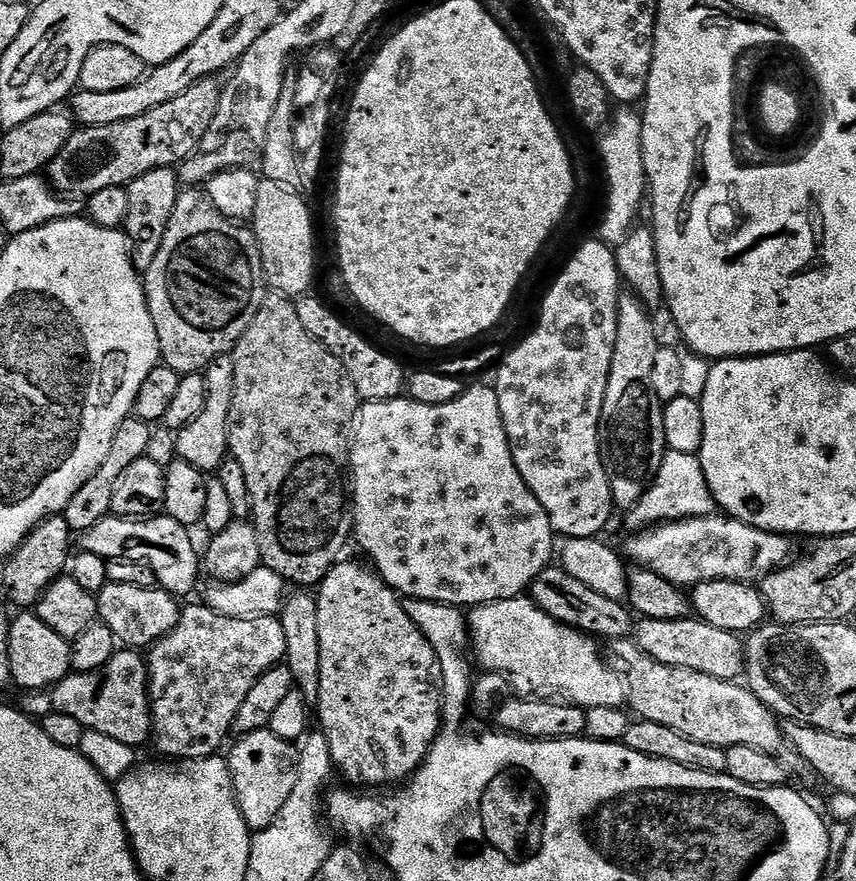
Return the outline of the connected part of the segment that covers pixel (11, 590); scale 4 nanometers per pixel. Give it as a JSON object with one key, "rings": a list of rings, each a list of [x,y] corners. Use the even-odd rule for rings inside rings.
{"rings":[[[63,515],[52,516],[38,525],[20,544],[18,551],[5,561],[4,592],[18,610],[33,609],[54,581],[60,579],[69,567],[72,533]]]}

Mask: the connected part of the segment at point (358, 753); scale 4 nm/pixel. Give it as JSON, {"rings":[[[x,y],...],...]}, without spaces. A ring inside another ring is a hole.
{"rings":[[[337,562],[318,585],[318,646],[322,650],[318,702],[320,724],[330,746],[332,762],[352,786],[399,785],[412,777],[428,758],[428,749],[442,731],[442,689],[436,652],[410,618],[394,589],[371,567]]]}

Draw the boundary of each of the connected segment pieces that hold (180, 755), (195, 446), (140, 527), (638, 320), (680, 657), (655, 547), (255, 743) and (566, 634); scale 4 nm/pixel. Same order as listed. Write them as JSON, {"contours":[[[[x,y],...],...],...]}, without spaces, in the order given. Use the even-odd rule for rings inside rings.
{"contours":[[[[203,603],[185,607],[180,621],[172,632],[153,644],[146,656],[148,665],[148,695],[152,706],[152,735],[161,757],[173,761],[204,760],[221,751],[224,739],[232,732],[234,718],[238,718],[238,706],[246,702],[246,694],[254,682],[271,668],[283,665],[286,654],[286,632],[276,616],[259,616],[253,620],[220,616]]],[[[231,355],[220,356],[204,369],[202,375],[206,384],[206,406],[203,407],[202,414],[198,414],[194,422],[190,422],[190,426],[175,433],[175,455],[190,466],[197,468],[199,472],[216,474],[230,456],[228,423],[230,422],[230,402],[234,402],[234,366]]],[[[110,514],[79,537],[79,547],[107,562],[140,564],[155,574],[161,589],[172,597],[183,598],[195,590],[196,579],[202,576],[202,556],[192,545],[192,535],[167,514],[153,516],[151,520],[124,520]]],[[[631,294],[621,295],[618,302],[618,334],[614,338],[614,358],[610,358],[610,378],[606,382],[606,398],[602,402],[602,414],[600,415],[600,457],[602,458],[602,466],[606,470],[606,478],[610,482],[610,494],[612,495],[613,505],[617,509],[624,508],[623,510],[630,510],[646,494],[646,490],[652,485],[654,478],[658,474],[658,470],[662,466],[664,453],[668,451],[666,430],[662,426],[664,405],[660,403],[659,398],[654,394],[652,383],[650,382],[650,374],[654,370],[654,358],[662,347],[662,340],[656,337],[656,328],[652,325],[648,316],[650,316],[649,311],[643,304],[636,301],[635,296]]],[[[699,618],[670,622],[641,619],[634,628],[634,643],[644,655],[658,664],[669,664],[733,682],[744,676],[745,641],[737,633],[718,630]]],[[[724,514],[673,520],[633,536],[636,537],[628,544],[627,559],[636,560],[632,562],[677,586],[709,584],[715,580],[759,582],[793,559],[793,541],[789,537],[763,532]]],[[[267,730],[251,732],[235,741],[232,753],[227,753],[228,769],[232,775],[232,789],[238,802],[238,810],[253,833],[269,826],[282,814],[282,806],[294,794],[294,782],[298,782],[296,769],[297,749]]],[[[515,596],[509,600],[499,600],[493,604],[481,604],[469,611],[466,625],[470,637],[470,652],[475,663],[484,667],[483,671],[505,676],[513,684],[515,691],[525,698],[539,698],[553,702],[567,702],[585,710],[594,706],[608,706],[610,708],[624,708],[626,704],[626,684],[616,672],[608,669],[606,661],[600,657],[596,649],[597,641],[583,633],[579,628],[567,628],[560,624],[550,614],[546,614],[537,607],[527,596]]]]}

